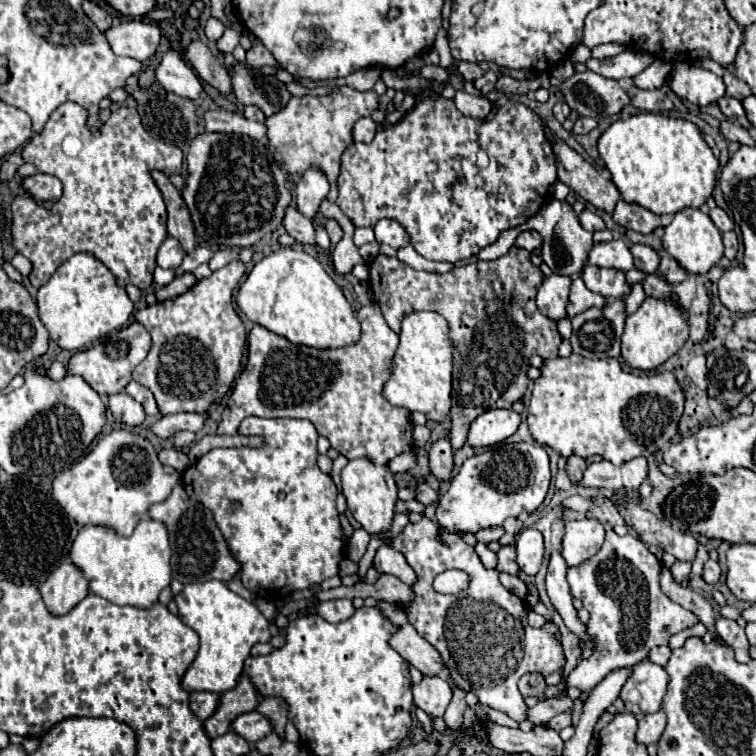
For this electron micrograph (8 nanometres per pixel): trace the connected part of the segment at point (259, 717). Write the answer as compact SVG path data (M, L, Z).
M254 710L254 712L240 714L232 722L232 730L236 730L236 734L240 734L242 738L246 738L246 742L254 744L254 742L262 740L264 736L268 736L274 730L274 726L272 726L272 722L270 722L268 716L264 716L258 710Z

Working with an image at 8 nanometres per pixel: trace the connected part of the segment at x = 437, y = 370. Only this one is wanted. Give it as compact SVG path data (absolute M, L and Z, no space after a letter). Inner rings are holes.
M410 312L402 318L398 336L400 342L382 396L390 404L424 412L426 418L434 422L444 420L450 410L452 390L452 344L448 338L448 322L436 312Z

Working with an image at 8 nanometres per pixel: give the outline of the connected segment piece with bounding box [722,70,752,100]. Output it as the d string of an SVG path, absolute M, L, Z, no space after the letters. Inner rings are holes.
M728 70L722 72L722 80L726 84L726 96L732 96L732 98L738 98L738 100L744 100L746 96L752 94L752 90L748 88L746 82L738 80L734 74L730 74Z

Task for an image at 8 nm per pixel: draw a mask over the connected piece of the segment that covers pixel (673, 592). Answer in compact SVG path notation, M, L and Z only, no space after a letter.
M662 568L662 572L660 572L660 588L662 588L662 592L670 598L670 600L674 600L676 604L680 604L680 606L684 606L686 610L690 610L690 612L694 612L698 618L700 618L700 622L708 628L708 632L714 636L714 640L720 640L720 644L724 644L724 640L720 638L720 636L716 636L716 630L714 630L714 612L712 612L712 606L706 602L706 598L704 596L700 596L696 590L692 590L692 588L684 588L682 584L676 584L674 582L674 576L672 576L672 572L670 572L670 568Z

